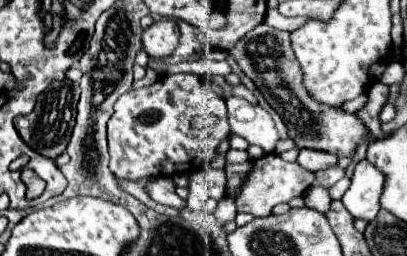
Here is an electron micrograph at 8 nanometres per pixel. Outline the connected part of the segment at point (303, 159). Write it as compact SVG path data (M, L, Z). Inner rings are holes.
M301 149L297 163L301 167L305 167L307 171L321 171L321 169L329 169L337 163L337 155L325 153L325 151L313 151L313 149Z

